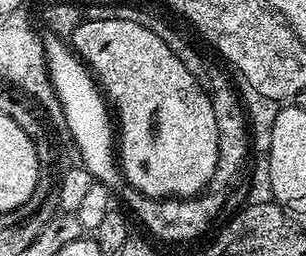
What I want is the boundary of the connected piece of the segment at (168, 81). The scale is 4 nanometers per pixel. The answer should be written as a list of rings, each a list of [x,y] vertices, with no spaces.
[[[108,21],[108,22],[84,22],[72,33],[72,48],[75,53],[88,65],[91,73],[96,77],[101,91],[112,101],[113,111],[116,114],[116,128],[122,131],[120,136],[120,169],[125,183],[131,189],[142,192],[146,196],[152,197],[195,197],[199,195],[207,186],[206,183],[215,179],[214,171],[218,161],[218,135],[216,134],[216,114],[212,114],[212,102],[198,84],[193,74],[185,69],[185,64],[172,54],[168,48],[151,30],[144,26],[136,25],[130,21]]]

